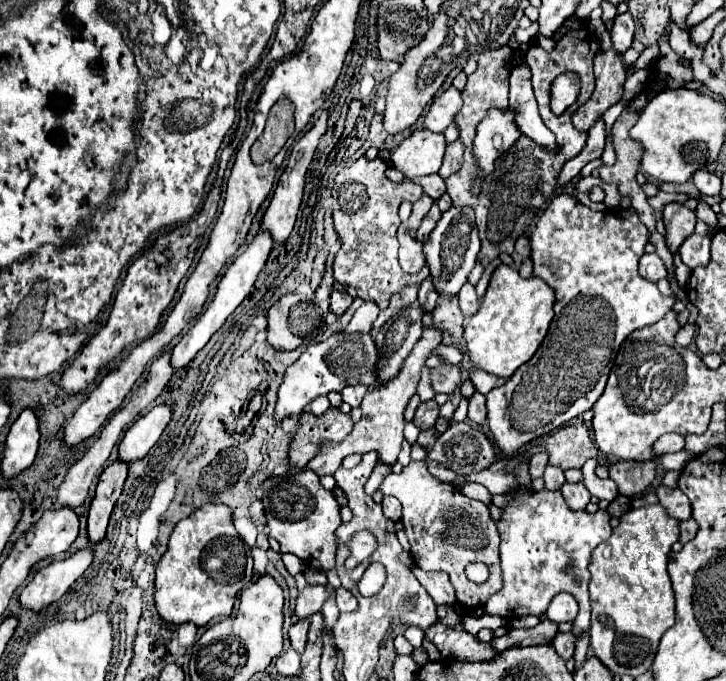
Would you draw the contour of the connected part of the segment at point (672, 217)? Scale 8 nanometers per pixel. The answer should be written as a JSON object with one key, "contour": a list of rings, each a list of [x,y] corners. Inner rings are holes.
{"contour":[[[669,202],[663,208],[663,224],[667,230],[665,242],[671,252],[677,252],[679,246],[687,236],[693,234],[695,224],[697,224],[697,214],[695,210],[689,210],[685,204],[679,202]]]}

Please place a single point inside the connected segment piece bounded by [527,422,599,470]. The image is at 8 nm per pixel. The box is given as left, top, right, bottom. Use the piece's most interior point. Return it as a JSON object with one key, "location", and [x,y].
{"location":[569,447]}

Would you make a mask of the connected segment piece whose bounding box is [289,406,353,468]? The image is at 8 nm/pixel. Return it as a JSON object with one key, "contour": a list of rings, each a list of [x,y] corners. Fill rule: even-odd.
{"contour":[[[329,408],[323,416],[303,412],[299,416],[299,428],[289,446],[289,464],[293,468],[303,468],[321,448],[321,440],[339,442],[351,432],[353,420],[339,408]]]}

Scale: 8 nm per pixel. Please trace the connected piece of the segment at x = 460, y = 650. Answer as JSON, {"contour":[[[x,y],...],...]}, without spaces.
{"contour":[[[437,606],[437,622],[425,630],[425,636],[435,644],[443,658],[483,662],[499,654],[491,648],[491,644],[485,644],[477,636],[465,632],[461,622],[463,616],[457,614],[453,606]]]}

